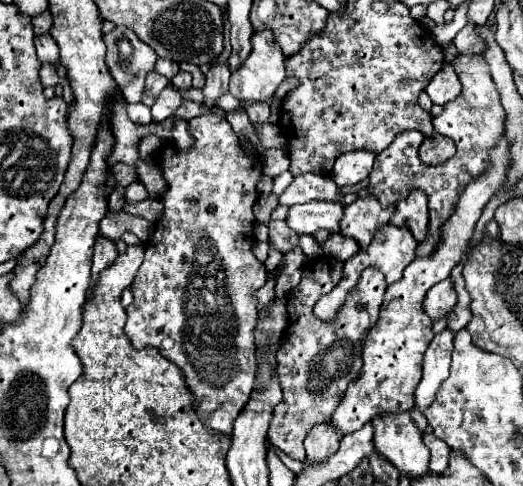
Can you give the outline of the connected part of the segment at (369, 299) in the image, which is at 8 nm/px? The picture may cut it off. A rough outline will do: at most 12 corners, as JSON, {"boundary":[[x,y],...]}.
{"boundary":[[313,260],[287,294],[277,350],[283,400],[267,438],[305,462],[363,366],[387,288],[366,268],[333,324],[313,306],[343,262]]}

